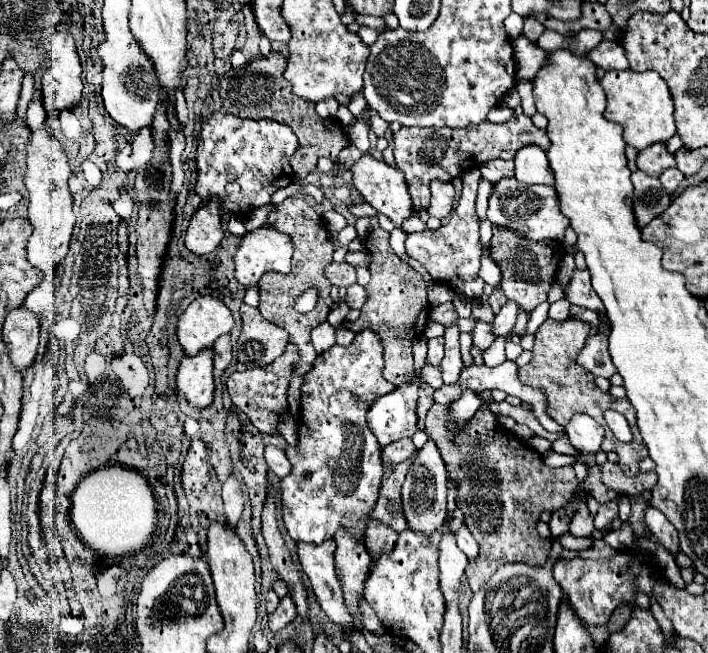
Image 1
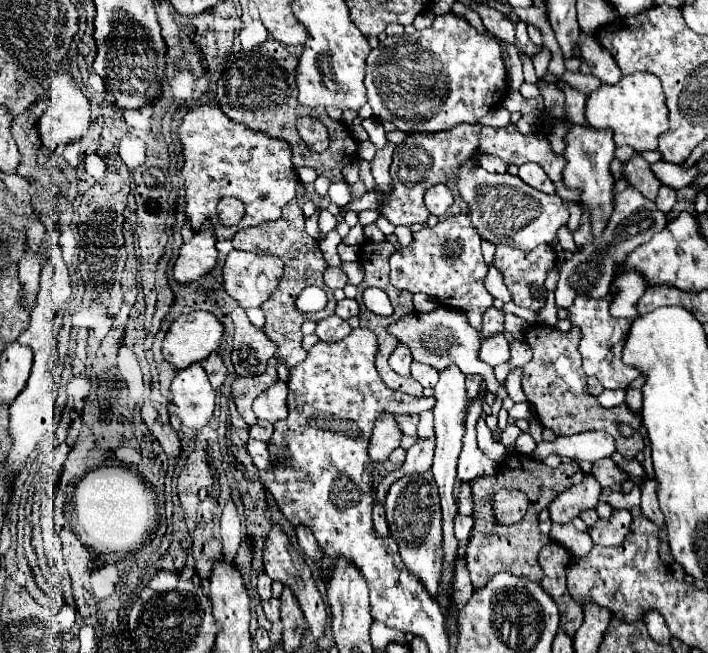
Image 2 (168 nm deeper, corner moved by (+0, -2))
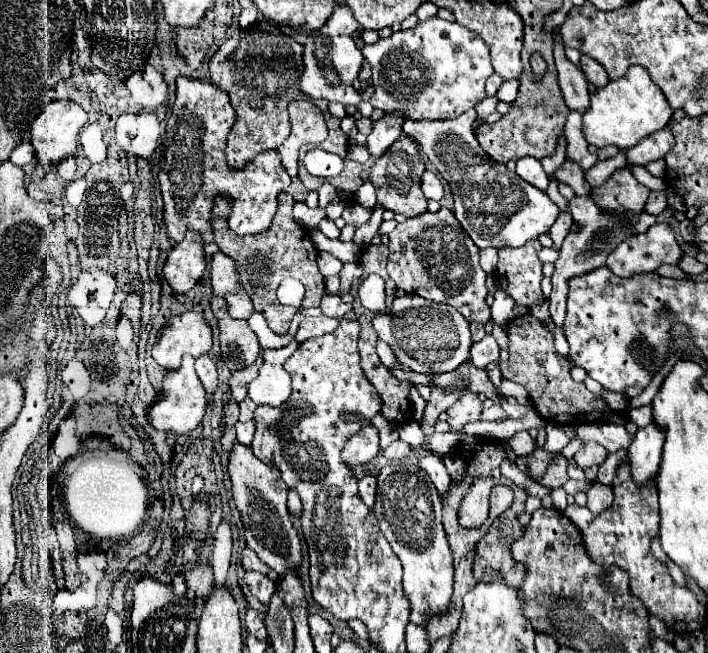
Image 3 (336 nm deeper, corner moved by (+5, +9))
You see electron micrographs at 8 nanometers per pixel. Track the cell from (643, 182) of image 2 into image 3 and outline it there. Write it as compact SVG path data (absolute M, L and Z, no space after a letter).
M620 168L610 176L608 182L594 188L590 198L594 198L598 206L610 212L632 210L634 214L638 214L642 212L648 194L650 190L644 184L640 184L628 168Z

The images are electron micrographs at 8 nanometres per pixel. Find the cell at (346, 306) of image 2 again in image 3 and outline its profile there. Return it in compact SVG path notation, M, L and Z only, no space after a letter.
M328 294L328 296L324 296L324 298L322 298L320 308L322 308L322 312L324 312L326 316L342 318L346 312L350 312L350 310L352 310L352 304L342 302L342 298L340 298L340 296L330 296L330 294Z

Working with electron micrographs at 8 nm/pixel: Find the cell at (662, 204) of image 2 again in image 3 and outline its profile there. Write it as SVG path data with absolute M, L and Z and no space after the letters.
M658 190L658 192L650 192L650 198L648 198L644 210L656 216L656 214L660 214L666 206L668 206L668 204L666 204L666 192Z

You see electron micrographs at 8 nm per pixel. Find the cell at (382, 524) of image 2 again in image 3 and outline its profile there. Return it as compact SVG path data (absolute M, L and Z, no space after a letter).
M364 476L358 482L358 492L360 492L360 498L364 500L364 504L368 508L372 508L374 500L376 500L376 478L374 476Z

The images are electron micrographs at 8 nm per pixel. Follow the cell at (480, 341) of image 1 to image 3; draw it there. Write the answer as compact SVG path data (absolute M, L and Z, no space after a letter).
M440 208L434 214L424 212L398 224L390 232L388 250L388 274L400 290L434 302L446 302L468 322L486 324L486 272L478 262L478 246L462 232L452 210Z

